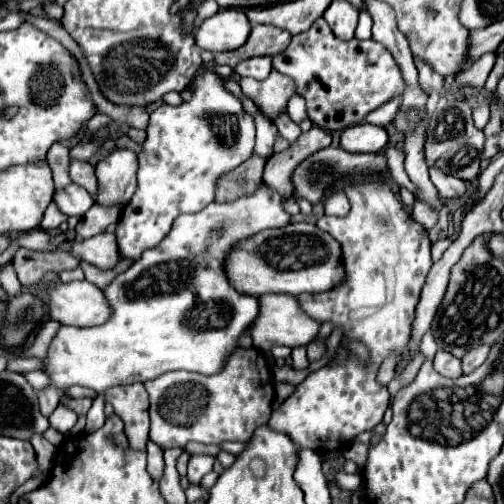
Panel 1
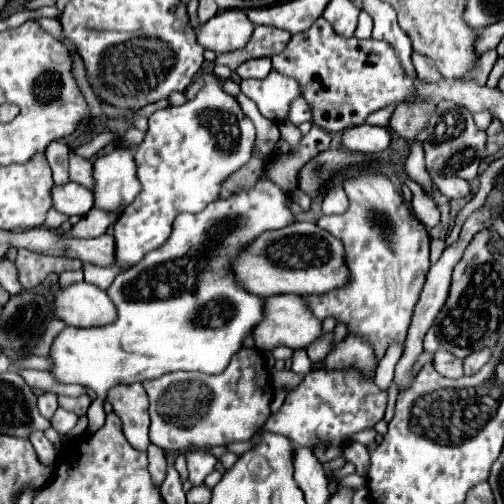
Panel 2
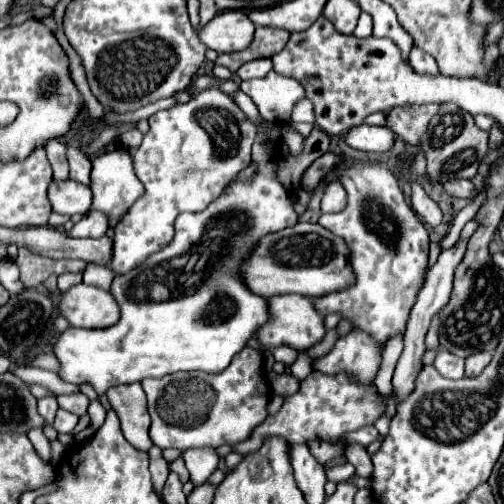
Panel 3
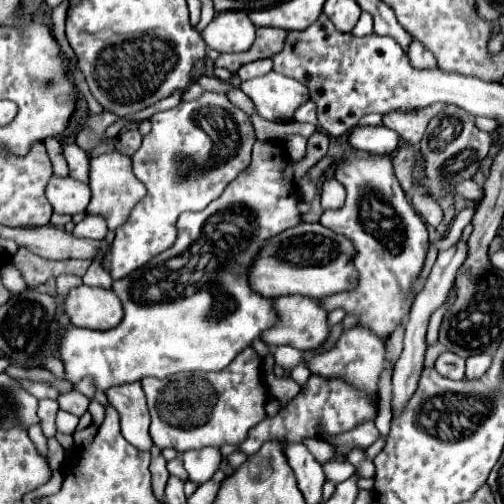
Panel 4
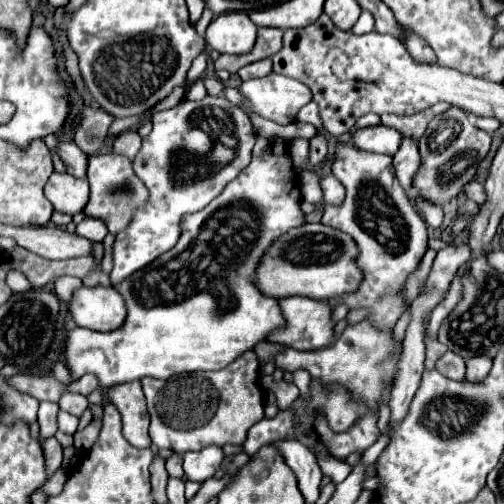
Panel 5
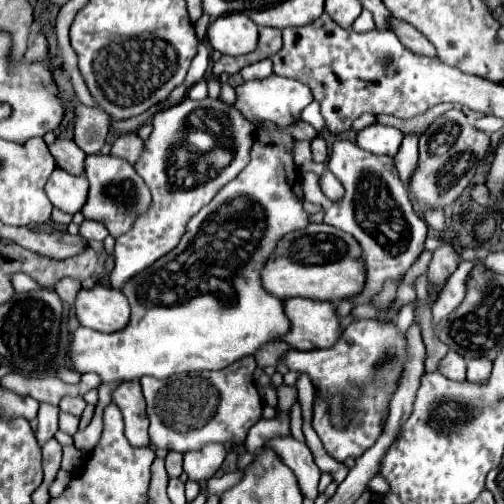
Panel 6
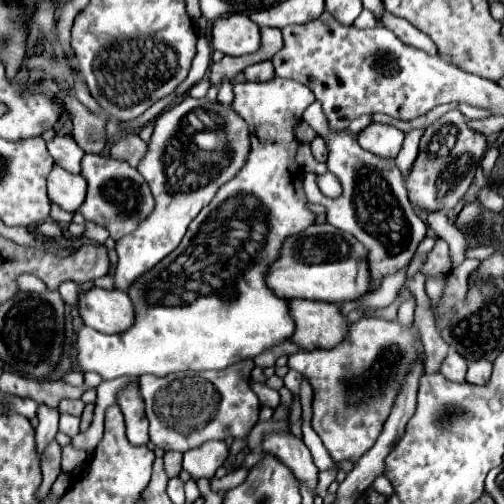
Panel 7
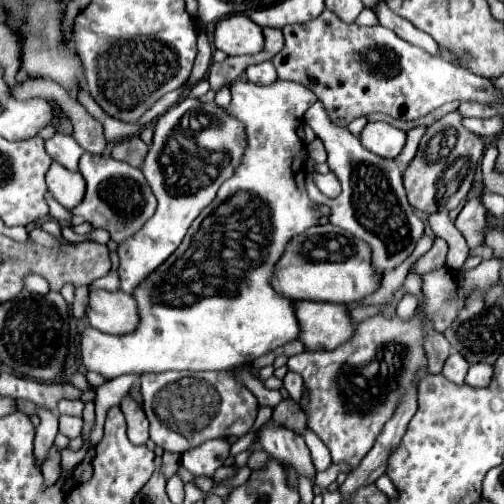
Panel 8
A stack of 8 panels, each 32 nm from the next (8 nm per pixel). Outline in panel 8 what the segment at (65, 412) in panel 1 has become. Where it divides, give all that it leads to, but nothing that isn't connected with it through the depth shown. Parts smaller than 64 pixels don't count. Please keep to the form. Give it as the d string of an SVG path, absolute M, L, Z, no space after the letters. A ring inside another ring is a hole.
M60 416L60 432L64 436L68 436L70 440L82 436L82 424L84 424L82 418L76 418L76 416Z

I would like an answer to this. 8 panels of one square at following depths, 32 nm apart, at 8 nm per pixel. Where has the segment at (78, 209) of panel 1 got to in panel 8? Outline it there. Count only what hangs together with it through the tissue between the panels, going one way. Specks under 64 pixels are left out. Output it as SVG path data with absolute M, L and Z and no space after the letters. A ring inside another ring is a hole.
M56 162L46 172L46 184L48 190L54 194L54 198L68 210L80 204L80 200L84 198L86 190L84 178L78 172L68 172L64 166Z

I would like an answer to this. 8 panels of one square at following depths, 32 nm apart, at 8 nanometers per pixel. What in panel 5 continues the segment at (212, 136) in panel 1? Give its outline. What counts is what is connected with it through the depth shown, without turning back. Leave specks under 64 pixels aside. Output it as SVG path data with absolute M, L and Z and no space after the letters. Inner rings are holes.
M206 96L204 100L192 102L192 100L182 100L178 106L164 110L164 112L154 112L152 114L152 132L148 138L142 142L142 150L138 152L134 160L134 172L136 176L146 184L150 190L150 200L144 208L140 208L130 226L116 236L114 242L114 270L110 274L112 286L118 286L124 278L130 274L138 272L140 268L148 266L152 260L156 260L160 254L168 252L170 248L176 246L180 238L180 224L186 214L194 214L202 210L206 204L210 204L222 190L224 186L234 180L248 164L250 164L250 152L256 140L254 126L248 120L248 116L234 104L230 104L224 96Z

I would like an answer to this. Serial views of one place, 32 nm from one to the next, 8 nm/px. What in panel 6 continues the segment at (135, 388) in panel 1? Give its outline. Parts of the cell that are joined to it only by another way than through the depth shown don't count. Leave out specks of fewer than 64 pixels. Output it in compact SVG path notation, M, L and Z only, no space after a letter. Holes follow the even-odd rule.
M130 380L122 384L114 392L114 402L120 408L126 424L126 438L132 446L148 446L148 416L146 416L146 402L140 390L138 380Z

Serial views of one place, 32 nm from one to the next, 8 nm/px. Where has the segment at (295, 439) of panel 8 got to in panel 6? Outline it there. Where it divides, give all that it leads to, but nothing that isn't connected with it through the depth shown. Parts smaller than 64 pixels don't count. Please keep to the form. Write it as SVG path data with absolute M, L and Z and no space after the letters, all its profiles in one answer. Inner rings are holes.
M278 436L278 438L268 440L268 444L264 444L264 448L274 450L280 456L280 460L298 478L300 490L308 498L316 500L316 496L318 496L316 488L318 488L318 480L320 480L320 470L314 464L314 458L312 458L312 452L308 450L308 446L304 442L298 442L292 436Z

